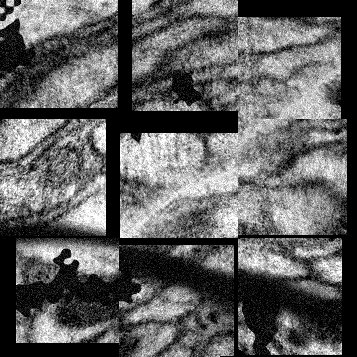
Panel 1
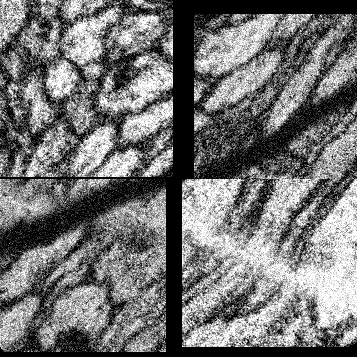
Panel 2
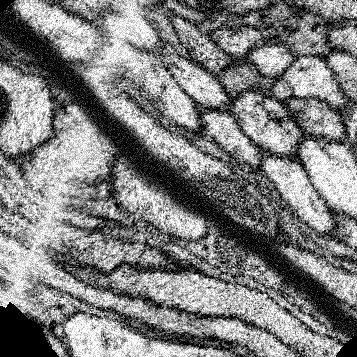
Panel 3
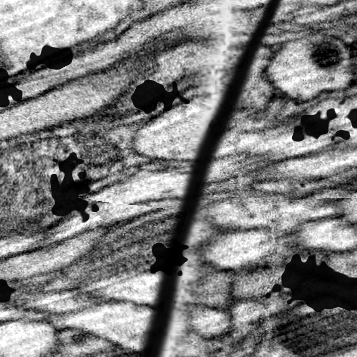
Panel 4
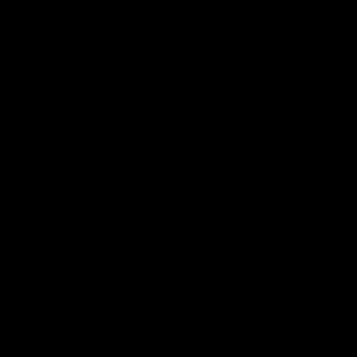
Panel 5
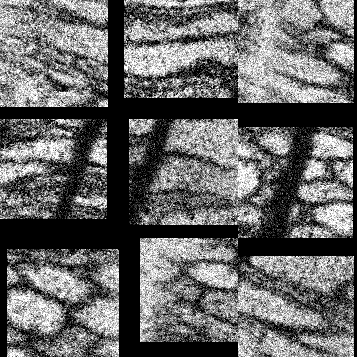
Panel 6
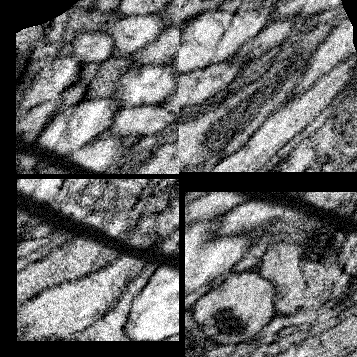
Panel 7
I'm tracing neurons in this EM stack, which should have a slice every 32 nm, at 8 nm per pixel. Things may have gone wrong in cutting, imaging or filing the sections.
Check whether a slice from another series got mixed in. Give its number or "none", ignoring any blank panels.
none

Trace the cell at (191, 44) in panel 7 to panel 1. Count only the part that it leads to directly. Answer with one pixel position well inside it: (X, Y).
(97, 253)

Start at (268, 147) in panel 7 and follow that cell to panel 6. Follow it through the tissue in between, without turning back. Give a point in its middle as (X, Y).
(243, 298)

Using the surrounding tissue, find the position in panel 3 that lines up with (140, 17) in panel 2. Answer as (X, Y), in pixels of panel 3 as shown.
(341, 126)

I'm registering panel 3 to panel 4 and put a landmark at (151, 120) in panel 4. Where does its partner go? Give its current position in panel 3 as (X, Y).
(174, 234)

